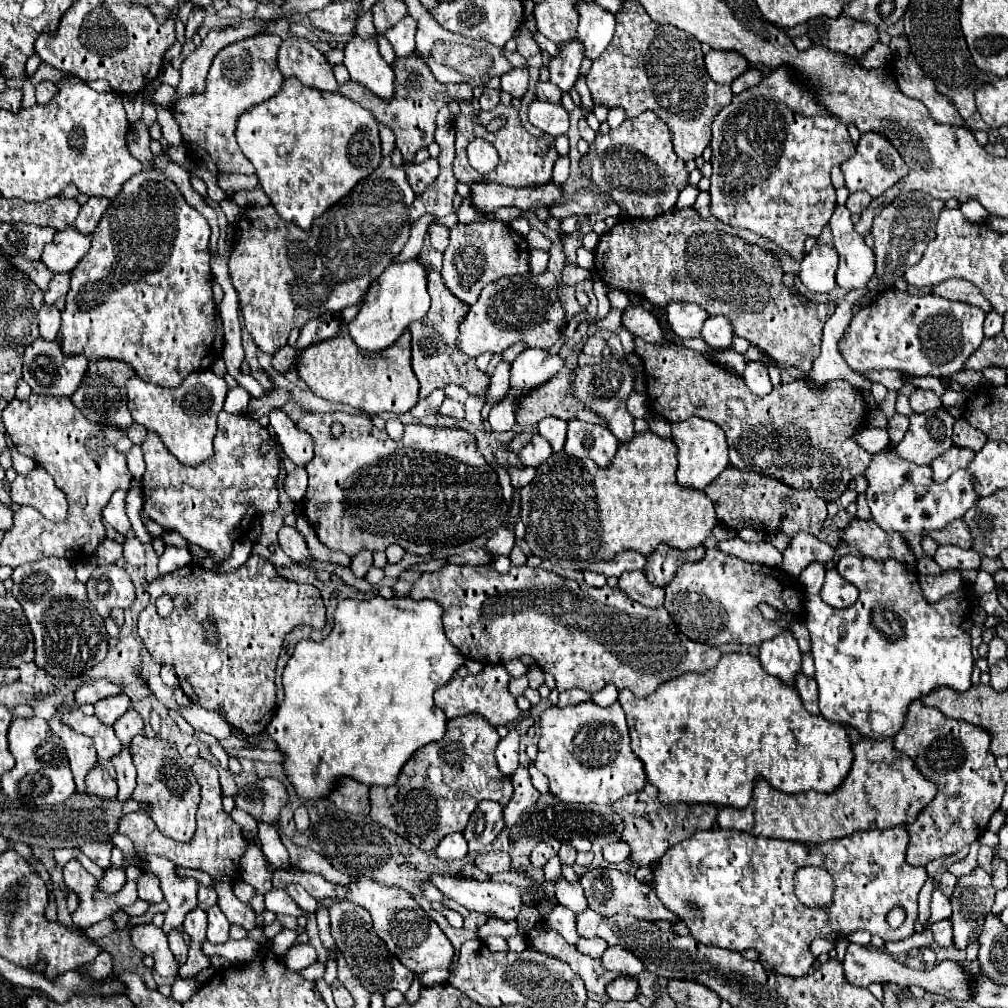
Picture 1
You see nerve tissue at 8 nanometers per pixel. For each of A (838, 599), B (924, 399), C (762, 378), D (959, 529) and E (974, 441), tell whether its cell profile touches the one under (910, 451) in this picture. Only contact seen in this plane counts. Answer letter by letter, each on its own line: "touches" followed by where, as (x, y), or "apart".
A: apart
B: touches (927, 410)
C: apart
D: apart
E: touches (952, 432)

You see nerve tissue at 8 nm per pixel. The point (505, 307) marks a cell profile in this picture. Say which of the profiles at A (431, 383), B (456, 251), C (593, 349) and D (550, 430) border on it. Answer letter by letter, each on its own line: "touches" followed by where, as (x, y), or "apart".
A: touches (463, 353)
B: touches (496, 280)
C: apart
D: apart

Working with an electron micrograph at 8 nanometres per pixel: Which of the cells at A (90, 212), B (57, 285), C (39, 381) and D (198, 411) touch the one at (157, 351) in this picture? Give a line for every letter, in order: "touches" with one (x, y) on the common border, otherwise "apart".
A: touches (101, 217)
B: touches (69, 284)
C: touches (72, 354)
D: touches (166, 386)

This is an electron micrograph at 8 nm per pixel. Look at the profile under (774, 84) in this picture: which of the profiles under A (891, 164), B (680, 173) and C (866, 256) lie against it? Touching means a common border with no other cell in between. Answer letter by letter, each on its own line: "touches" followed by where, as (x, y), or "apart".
A: touches (850, 156)
B: apart
C: touches (832, 214)

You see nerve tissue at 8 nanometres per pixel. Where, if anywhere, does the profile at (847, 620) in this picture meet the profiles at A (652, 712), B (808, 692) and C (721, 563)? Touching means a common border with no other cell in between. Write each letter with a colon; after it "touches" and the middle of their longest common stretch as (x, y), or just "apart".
A: touches (832, 721)
B: touches (818, 694)
C: touches (804, 604)

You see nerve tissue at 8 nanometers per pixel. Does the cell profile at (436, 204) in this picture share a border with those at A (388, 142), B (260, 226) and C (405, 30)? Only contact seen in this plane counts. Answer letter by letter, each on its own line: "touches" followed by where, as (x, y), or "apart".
A: apart
B: touches (409, 210)
C: apart

